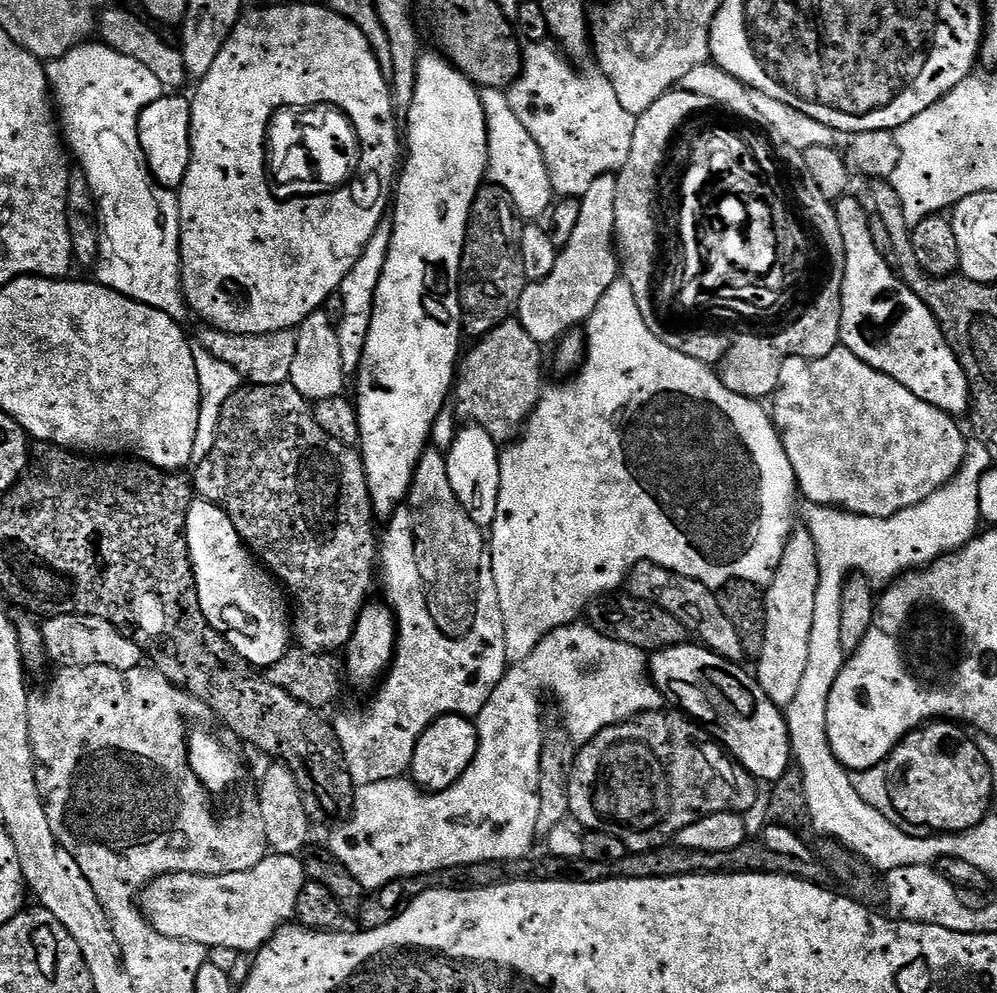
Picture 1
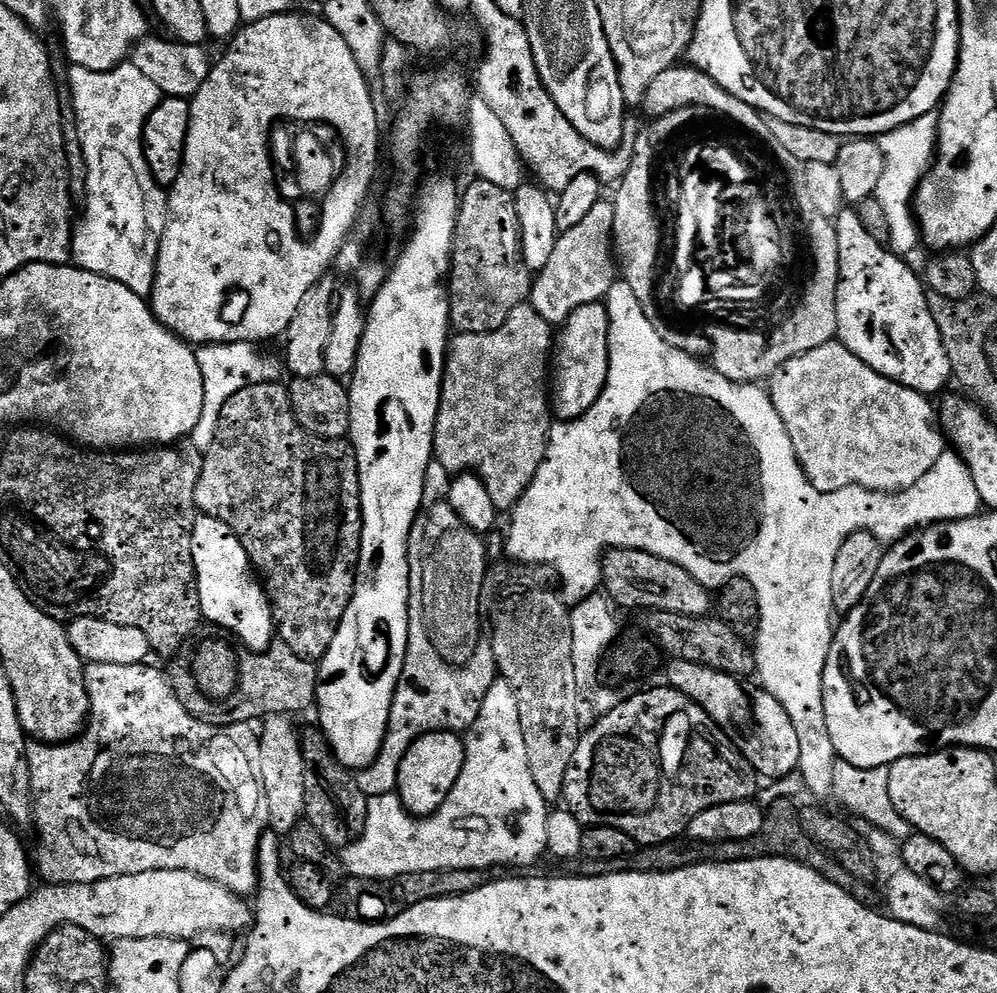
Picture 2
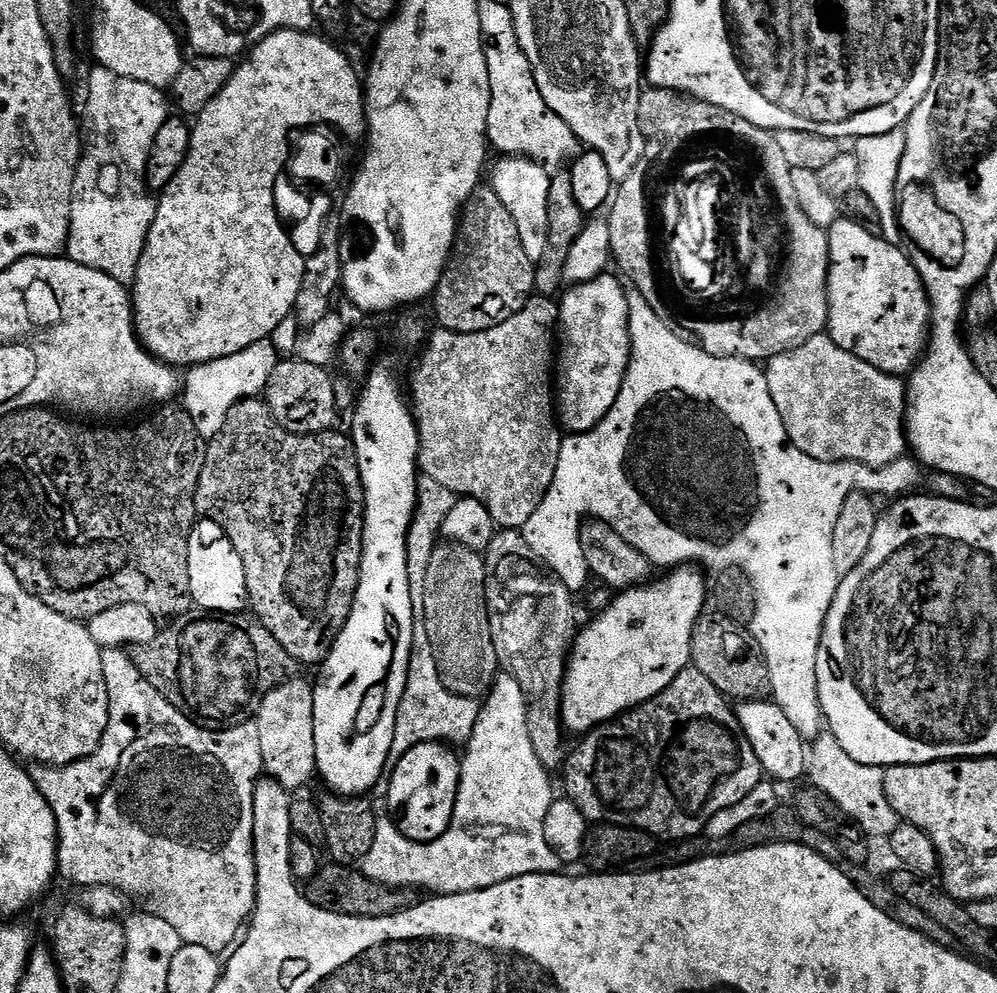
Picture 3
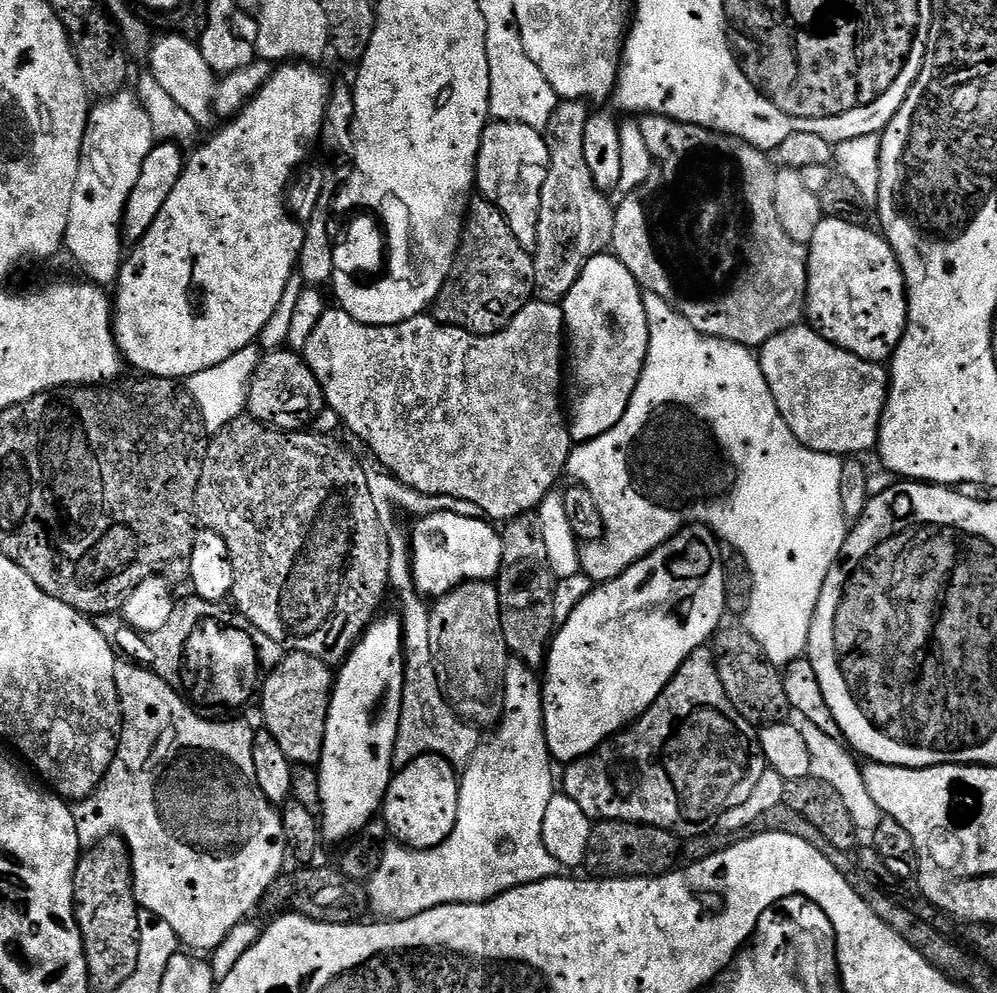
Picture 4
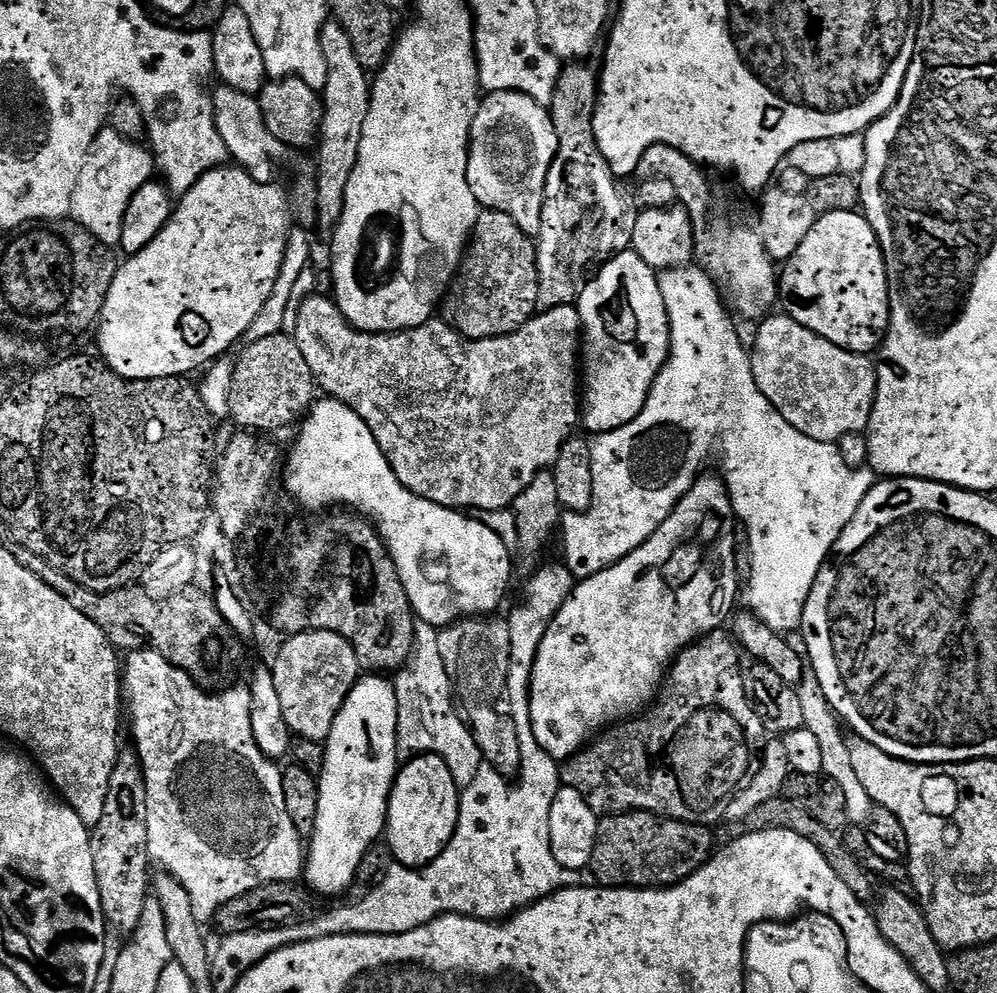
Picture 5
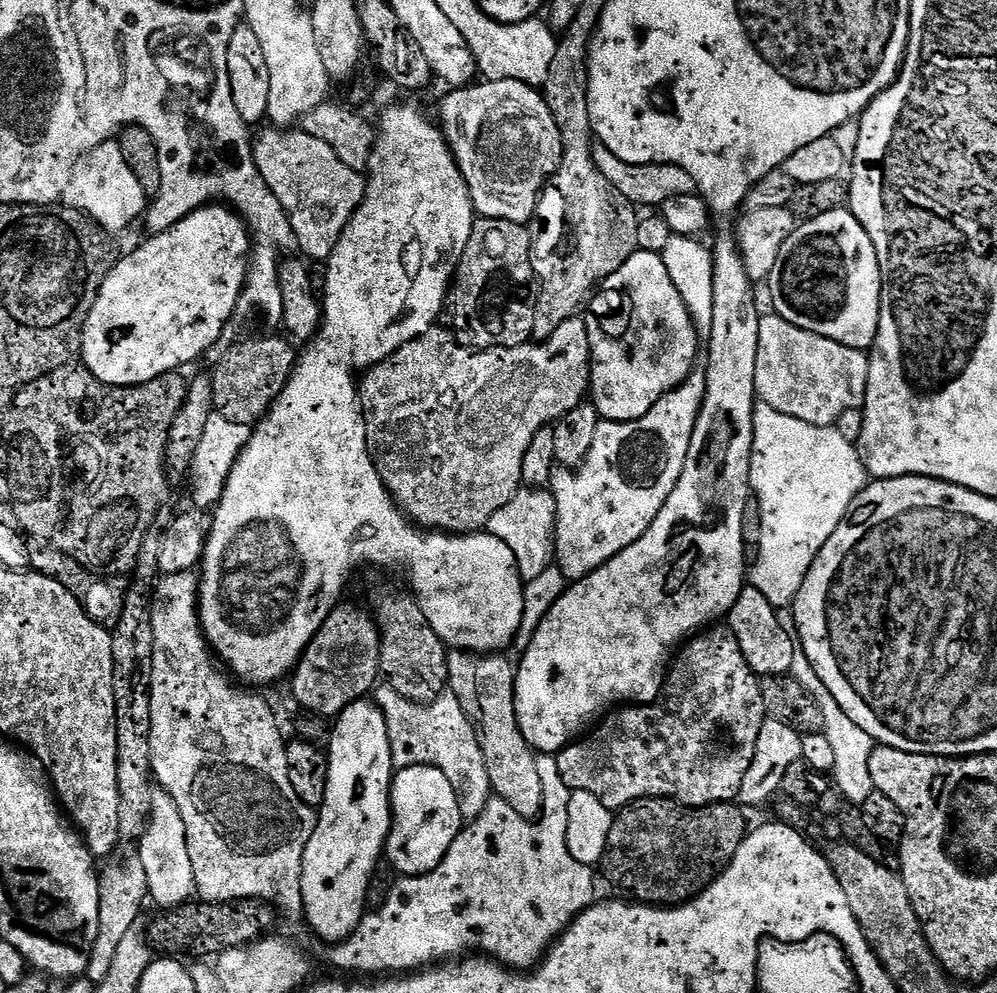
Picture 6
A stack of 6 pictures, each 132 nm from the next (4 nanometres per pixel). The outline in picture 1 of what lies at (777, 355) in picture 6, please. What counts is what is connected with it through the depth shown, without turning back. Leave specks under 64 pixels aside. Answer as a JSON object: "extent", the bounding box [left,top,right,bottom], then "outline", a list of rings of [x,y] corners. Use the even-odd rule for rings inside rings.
{"extent":[770,346,969,520],"outline":[[[838,346],[830,354],[817,360],[787,356],[782,362],[780,385],[776,387],[772,402],[773,404],[770,404],[772,423],[775,424],[776,431],[780,433],[780,441],[790,458],[790,466],[796,475],[799,495],[805,496],[809,500],[807,503],[812,506],[843,508],[845,512],[853,512],[859,516],[889,520],[894,514],[898,514],[915,504],[921,504],[926,498],[930,498],[930,494],[934,494],[944,485],[956,479],[956,473],[964,467],[968,455],[969,445],[964,444],[964,436],[960,433],[959,426],[956,425],[959,423],[953,417],[926,402],[922,402],[922,398],[910,394],[910,390],[906,390],[906,386],[902,386],[898,382],[894,382],[894,378],[874,370],[866,362],[859,360],[849,348],[843,346]]]}

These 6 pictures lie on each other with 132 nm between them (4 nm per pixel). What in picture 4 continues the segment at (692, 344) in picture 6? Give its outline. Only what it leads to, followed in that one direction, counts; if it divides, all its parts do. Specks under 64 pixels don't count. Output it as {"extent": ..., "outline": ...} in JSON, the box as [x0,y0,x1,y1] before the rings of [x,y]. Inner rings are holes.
{"extent":[562,254,648,444],"outline":[[[601,254],[586,261],[578,282],[574,282],[570,294],[564,297],[562,307],[566,348],[570,353],[566,364],[572,367],[568,433],[576,444],[585,444],[618,426],[638,386],[648,353],[644,292],[617,256]]]}

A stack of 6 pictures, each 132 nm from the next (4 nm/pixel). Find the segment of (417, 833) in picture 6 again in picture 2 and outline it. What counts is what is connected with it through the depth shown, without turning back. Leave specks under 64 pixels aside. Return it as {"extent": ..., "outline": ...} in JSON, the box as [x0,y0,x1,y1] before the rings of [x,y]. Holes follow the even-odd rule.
{"extent":[396,732,464,818],"outline":[[[431,732],[415,740],[410,750],[406,750],[398,770],[396,792],[404,809],[417,818],[432,816],[442,802],[446,802],[450,790],[454,790],[454,782],[458,782],[463,765],[464,741],[457,733]]]}

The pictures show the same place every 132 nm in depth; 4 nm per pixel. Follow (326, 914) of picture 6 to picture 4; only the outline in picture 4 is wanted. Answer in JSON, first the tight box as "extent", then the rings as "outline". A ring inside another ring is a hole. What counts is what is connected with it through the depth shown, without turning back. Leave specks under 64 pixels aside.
{"extent":[320,615,404,841],"outline":[[[381,615],[372,621],[351,652],[339,665],[332,685],[332,701],[328,707],[326,738],[320,755],[320,806],[322,836],[325,841],[355,837],[373,823],[372,816],[381,811],[384,796],[392,784],[392,755],[400,725],[400,703],[404,697],[404,624],[399,615]]]}

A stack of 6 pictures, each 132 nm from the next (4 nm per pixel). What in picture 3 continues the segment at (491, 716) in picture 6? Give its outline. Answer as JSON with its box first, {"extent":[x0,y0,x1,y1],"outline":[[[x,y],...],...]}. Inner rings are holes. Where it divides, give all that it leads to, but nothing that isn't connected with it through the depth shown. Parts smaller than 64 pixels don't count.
{"extent":[424,542,500,698],"outline":[[[451,542],[437,543],[424,575],[424,621],[432,658],[438,666],[442,686],[459,696],[480,698],[491,689],[500,663],[490,634],[486,606],[486,570],[477,549]]]}

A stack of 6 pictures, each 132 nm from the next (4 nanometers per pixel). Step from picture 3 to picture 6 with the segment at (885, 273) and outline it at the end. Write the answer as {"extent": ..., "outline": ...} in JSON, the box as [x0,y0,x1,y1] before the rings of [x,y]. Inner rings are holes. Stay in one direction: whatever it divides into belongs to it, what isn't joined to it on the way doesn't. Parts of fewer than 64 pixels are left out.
{"extent":[766,207,882,350],"outline":[[[847,207],[830,210],[830,214],[818,214],[818,218],[797,223],[790,238],[782,242],[782,250],[778,250],[778,262],[774,262],[774,270],[766,281],[766,287],[776,307],[773,308],[775,315],[802,330],[822,334],[822,338],[830,338],[834,342],[842,342],[842,346],[861,350],[871,349],[876,340],[882,298],[880,263],[874,242],[870,242],[870,234],[866,234],[856,215]]]}

